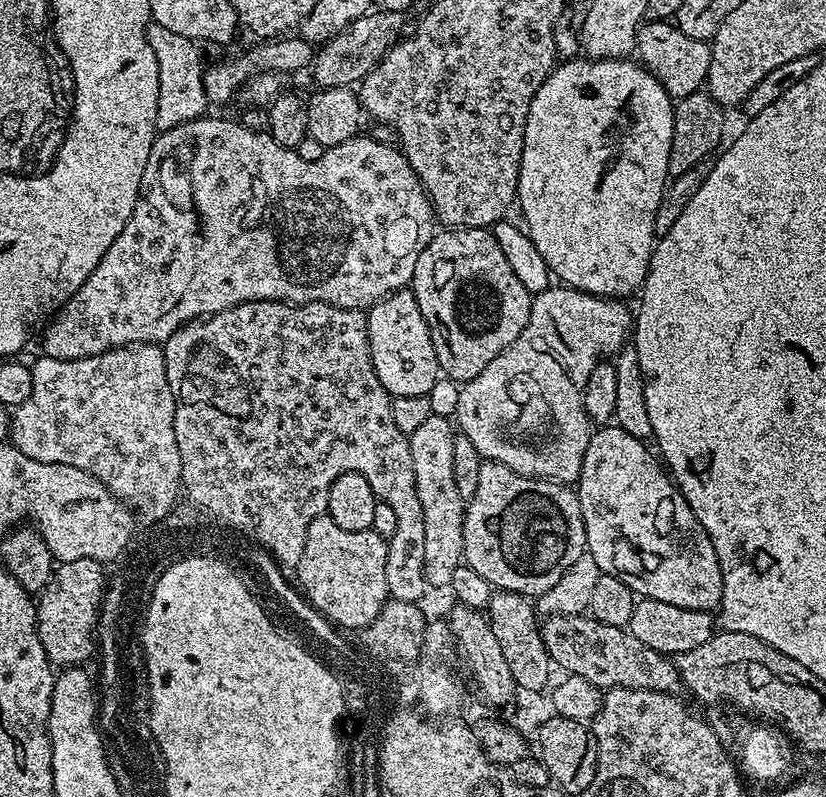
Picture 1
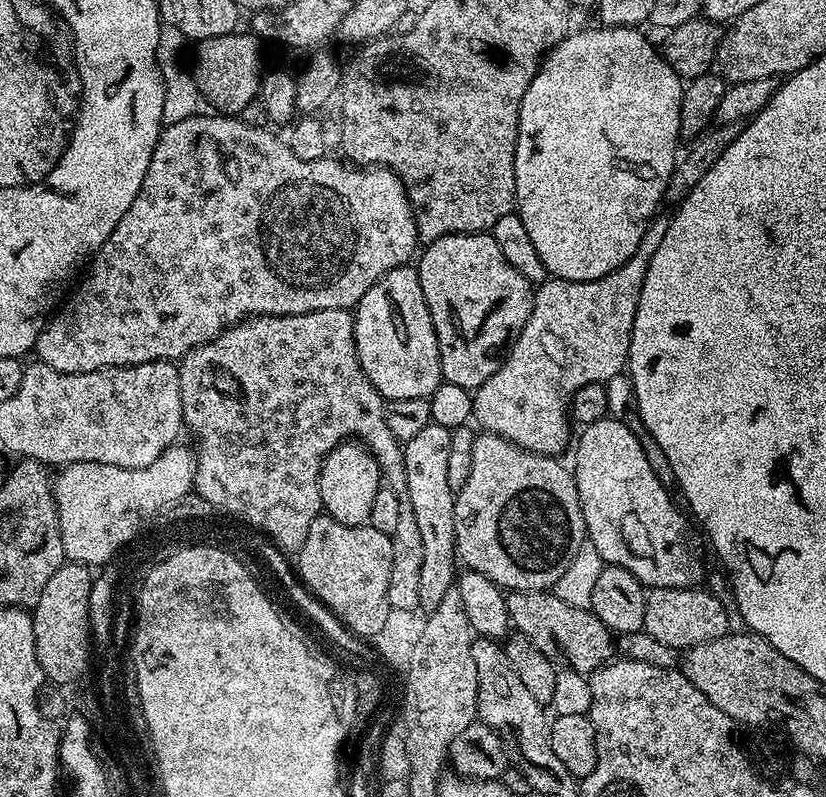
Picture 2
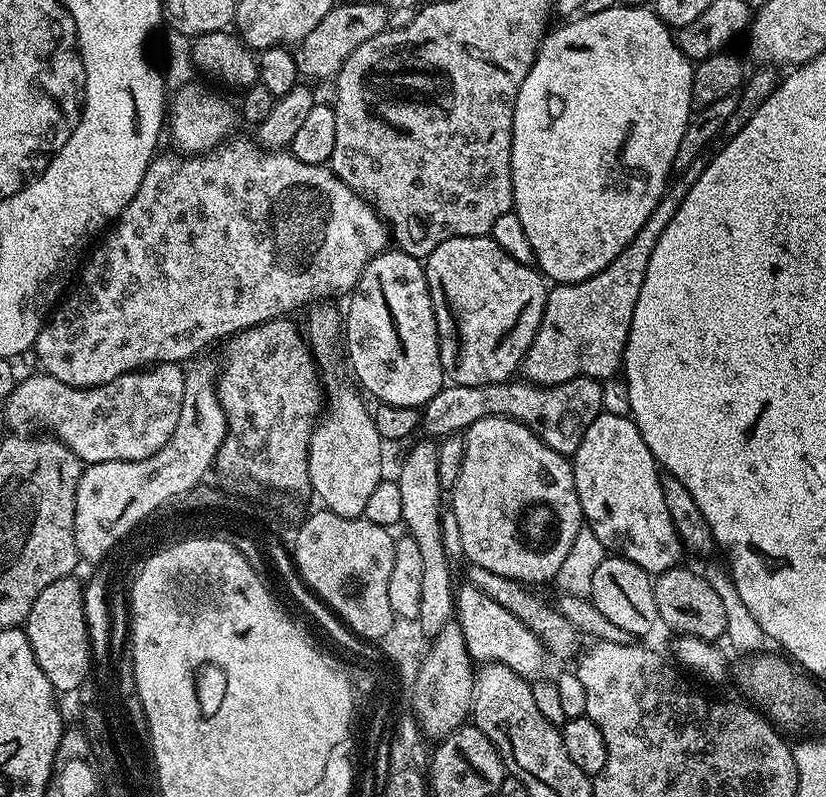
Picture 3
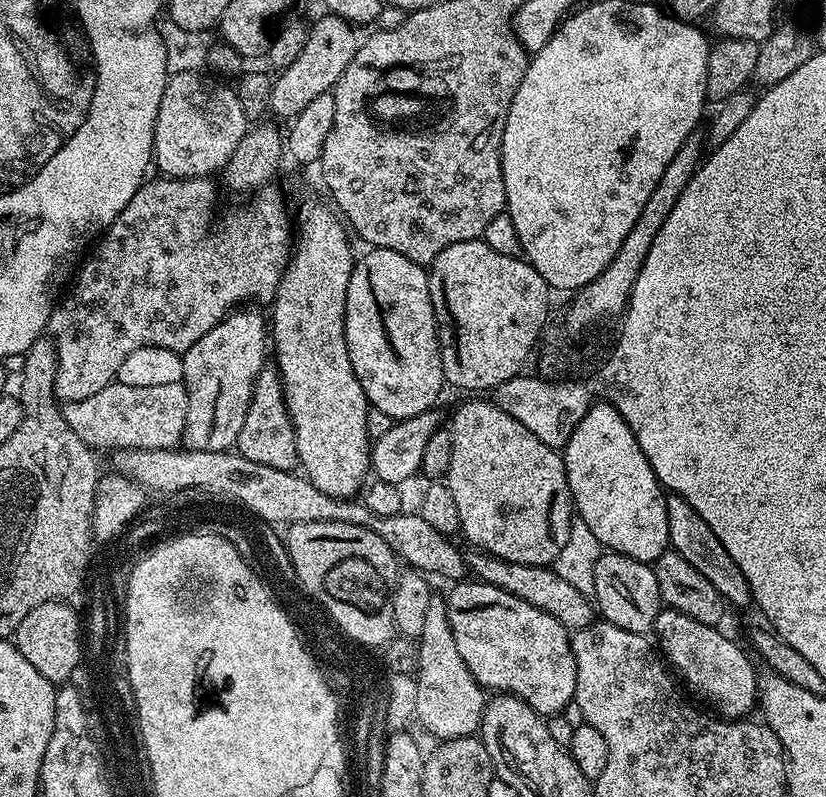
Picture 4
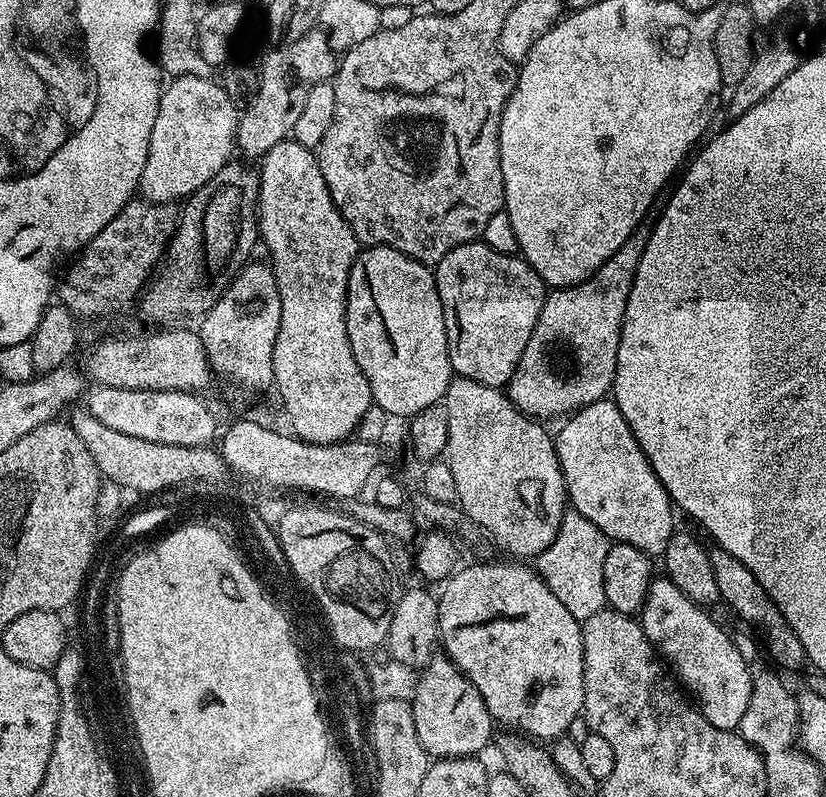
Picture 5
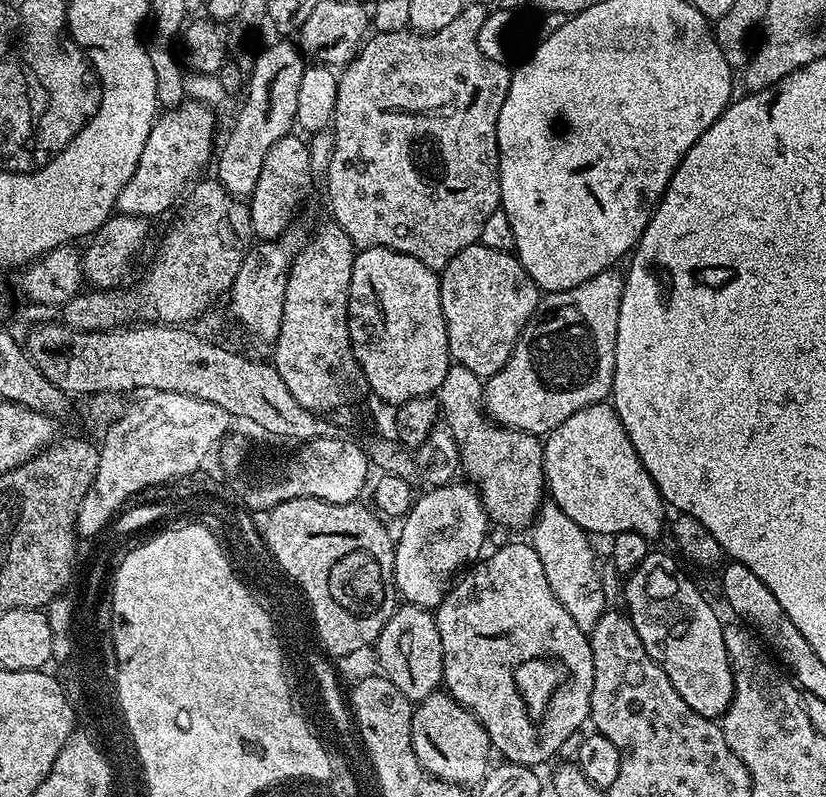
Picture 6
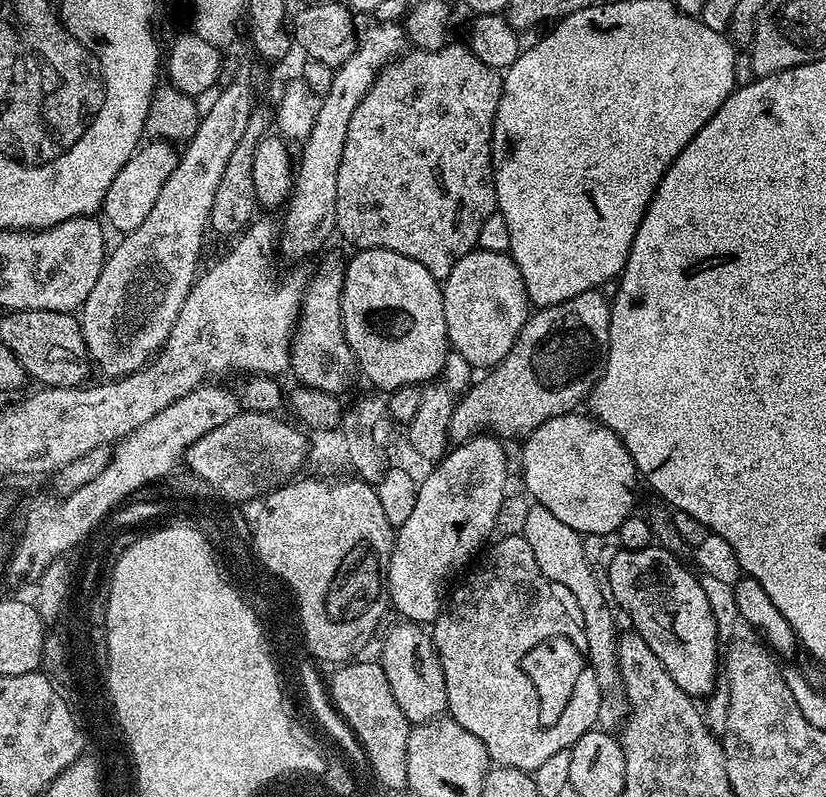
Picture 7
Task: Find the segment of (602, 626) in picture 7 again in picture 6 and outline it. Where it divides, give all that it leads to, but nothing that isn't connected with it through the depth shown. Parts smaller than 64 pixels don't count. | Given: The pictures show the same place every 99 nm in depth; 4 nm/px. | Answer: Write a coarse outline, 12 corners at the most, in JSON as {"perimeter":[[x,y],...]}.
{"perimeter":[[556,504],[531,525],[550,590],[591,634],[606,611],[589,533]]}

